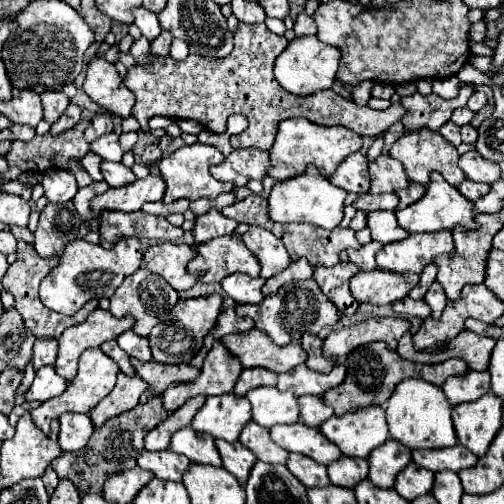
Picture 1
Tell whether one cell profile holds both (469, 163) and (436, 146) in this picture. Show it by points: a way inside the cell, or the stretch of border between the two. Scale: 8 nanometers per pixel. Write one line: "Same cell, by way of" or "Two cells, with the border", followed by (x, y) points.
Two cells, with the border (459, 155), (458, 168), (460, 168), (460, 170), (464, 172), (467, 179)

